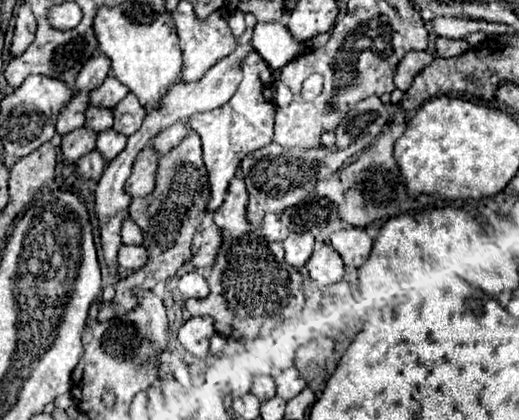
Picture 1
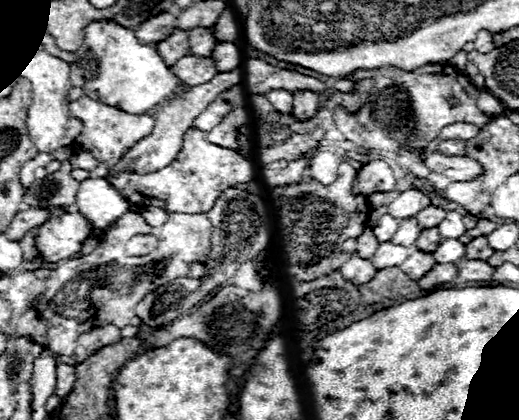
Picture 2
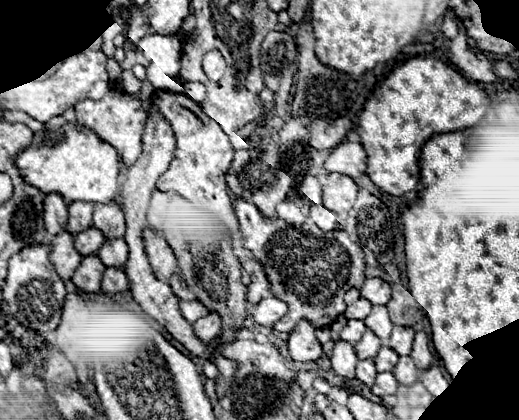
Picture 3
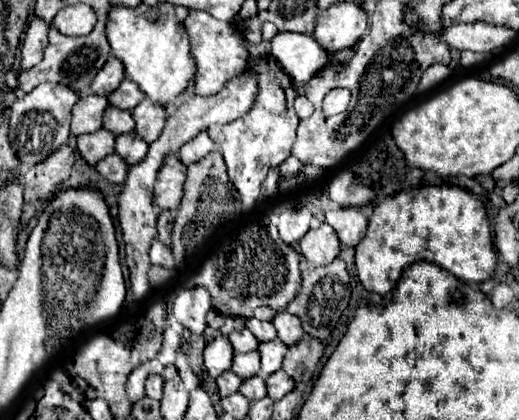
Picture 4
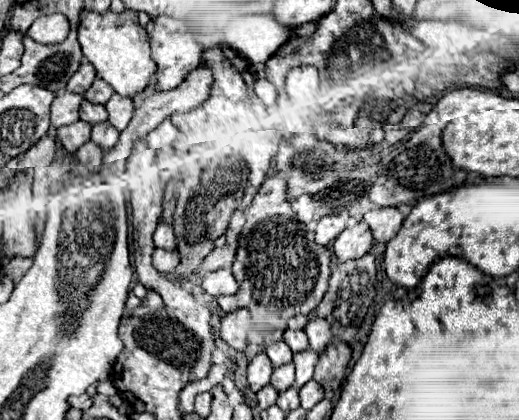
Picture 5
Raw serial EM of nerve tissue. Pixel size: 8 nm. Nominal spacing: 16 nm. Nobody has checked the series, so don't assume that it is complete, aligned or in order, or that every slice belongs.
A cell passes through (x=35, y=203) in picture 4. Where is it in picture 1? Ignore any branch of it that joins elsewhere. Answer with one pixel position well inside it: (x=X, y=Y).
(x=27, y=175)

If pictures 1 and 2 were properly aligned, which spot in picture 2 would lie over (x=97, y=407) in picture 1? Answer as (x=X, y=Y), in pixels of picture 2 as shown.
(x=462, y=92)

